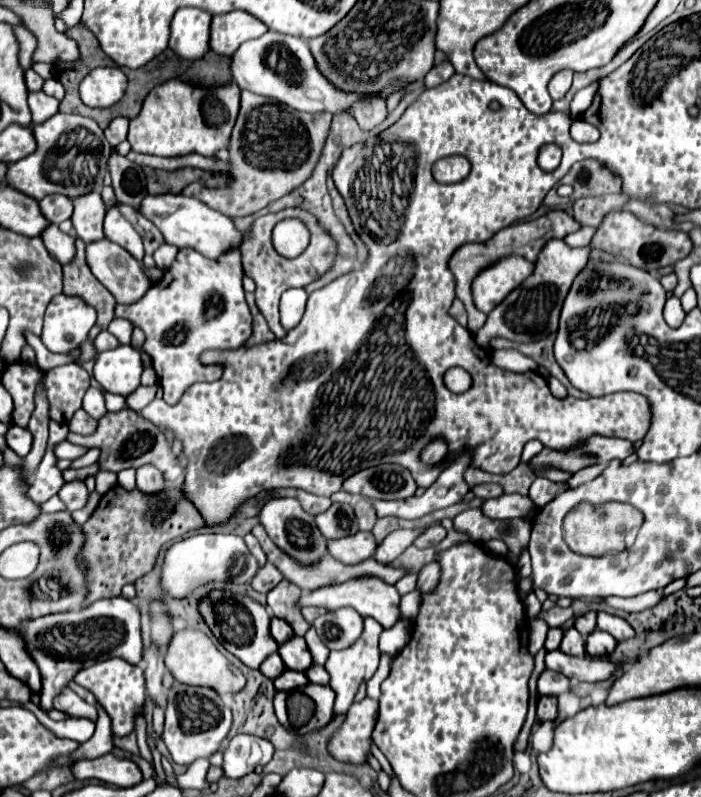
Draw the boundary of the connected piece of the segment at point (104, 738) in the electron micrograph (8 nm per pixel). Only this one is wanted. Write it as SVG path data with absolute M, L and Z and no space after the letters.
M98 703L96 705L98 709L98 721L96 721L96 731L94 735L80 745L80 749L70 755L70 757L60 757L58 759L58 765L70 765L74 763L76 759L92 759L92 757L100 757L100 755L106 755L114 749L112 745L112 729L110 729L110 717L108 713L104 711L104 707Z

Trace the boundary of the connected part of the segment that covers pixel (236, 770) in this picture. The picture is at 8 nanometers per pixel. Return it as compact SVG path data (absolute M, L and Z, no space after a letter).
M236 735L230 747L224 751L224 775L244 777L256 769L256 765L266 765L274 755L274 747L268 739L254 735Z

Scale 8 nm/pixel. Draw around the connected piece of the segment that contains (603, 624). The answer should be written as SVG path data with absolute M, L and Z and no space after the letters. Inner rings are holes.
M598 613L598 629L610 633L616 641L626 641L636 635L628 621L624 621L622 617L610 615L610 613Z

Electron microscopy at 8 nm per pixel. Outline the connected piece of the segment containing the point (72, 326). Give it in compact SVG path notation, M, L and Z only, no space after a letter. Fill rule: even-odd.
M56 295L48 309L46 309L46 317L44 317L44 331L42 331L42 343L54 351L54 353L68 353L74 347L82 347L82 355L78 357L80 361L92 359L96 357L96 349L92 343L88 343L88 333L96 323L96 311L94 307L90 307L84 299L74 297L74 295Z

